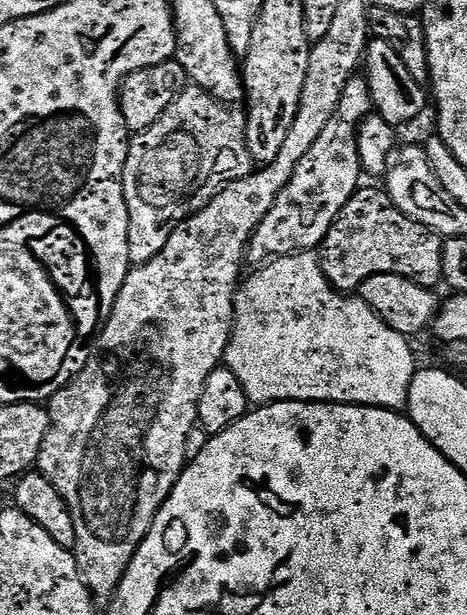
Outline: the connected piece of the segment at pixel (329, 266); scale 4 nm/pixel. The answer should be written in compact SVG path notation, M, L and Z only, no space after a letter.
M364 185L346 201L342 213L338 213L330 225L318 254L328 280L337 291L359 292L362 281L366 281L366 277L378 277L378 273L394 273L436 289L444 278L444 244L445 240L435 231L406 217L406 213L394 205L387 190Z

